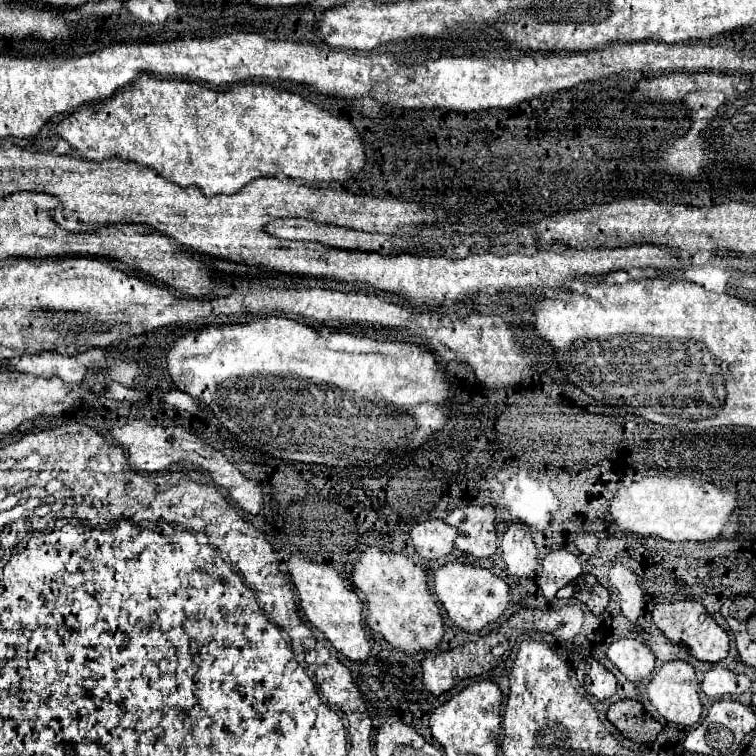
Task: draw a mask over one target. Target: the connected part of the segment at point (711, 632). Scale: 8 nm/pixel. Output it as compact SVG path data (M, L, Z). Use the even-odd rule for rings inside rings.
M675 601L675 603L667 603L667 605L655 605L651 615L653 615L655 625L665 633L667 639L671 639L673 643L689 647L691 655L697 657L699 661L715 663L715 661L721 661L727 657L729 635L715 623L715 619L707 613L707 609L701 603L697 603L697 601Z

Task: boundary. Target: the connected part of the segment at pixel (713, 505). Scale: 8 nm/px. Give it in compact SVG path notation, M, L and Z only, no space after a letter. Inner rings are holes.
M641 479L629 487L617 489L611 505L609 505L609 519L619 523L619 529L627 533L641 533L651 537L661 537L667 541L711 541L715 539L723 527L729 523L735 507L737 507L737 489L721 489L715 483L695 481L695 479Z

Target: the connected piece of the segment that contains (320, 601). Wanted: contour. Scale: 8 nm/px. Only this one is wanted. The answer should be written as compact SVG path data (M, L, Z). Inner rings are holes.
M291 555L289 559L285 559L285 567L299 593L301 609L305 611L305 617L311 621L311 625L317 627L325 635L325 639L347 659L365 661L371 645L363 627L363 603L355 595L355 591L345 589L339 573L325 563L315 563L303 559L301 555Z

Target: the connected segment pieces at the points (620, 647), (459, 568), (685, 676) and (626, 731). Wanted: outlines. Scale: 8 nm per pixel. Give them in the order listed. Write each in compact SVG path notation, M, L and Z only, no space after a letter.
M619 639L611 643L607 657L629 681L645 679L655 665L655 655L651 649L635 639Z
M445 563L437 567L433 573L433 589L449 619L465 631L481 631L505 611L509 601L509 587L503 579L495 577L487 569L461 563Z
M669 661L665 663L649 681L647 685L647 695L651 705L657 709L657 713L671 723L679 723L679 725L695 725L701 719L701 711L703 711L703 703L699 699L699 681L697 681L697 673L695 669L687 663L687 661Z
M623 699L609 707L607 719L627 737L637 743L655 741L657 733L661 731L661 723L649 717L639 701Z

